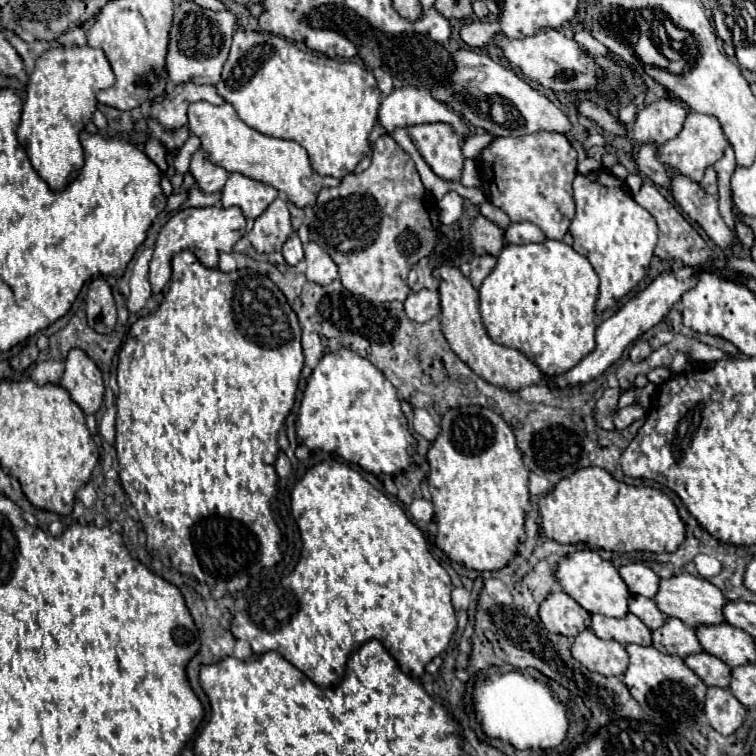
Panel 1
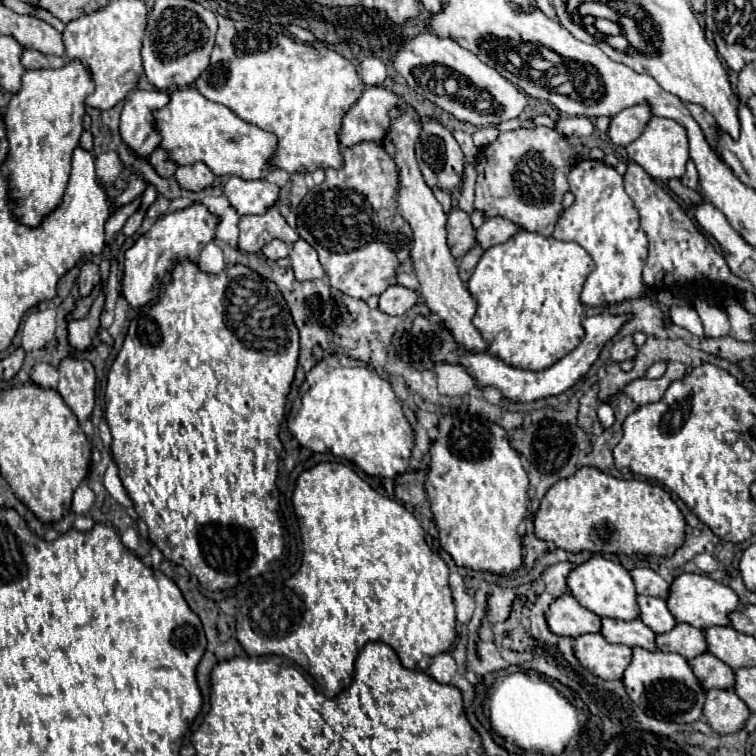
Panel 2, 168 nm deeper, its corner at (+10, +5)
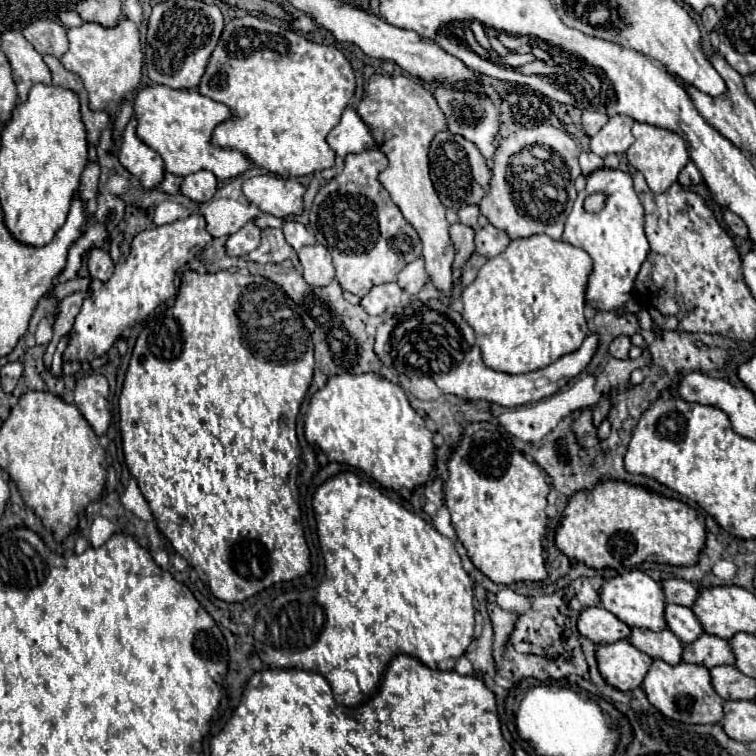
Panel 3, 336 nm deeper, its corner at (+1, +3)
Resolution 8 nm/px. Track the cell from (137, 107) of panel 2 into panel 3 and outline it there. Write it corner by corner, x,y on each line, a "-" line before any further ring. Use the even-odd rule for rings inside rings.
132,116
132,120
128,122
122,134
120,162
130,174
134,174
142,182
142,186
146,188
158,186
164,174
164,160
156,150
152,150
138,138
136,126
138,126
138,120

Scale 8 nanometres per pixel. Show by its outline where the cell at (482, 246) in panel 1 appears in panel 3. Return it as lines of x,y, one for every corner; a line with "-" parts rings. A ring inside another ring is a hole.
456,222
450,226
450,238
454,242
456,248
456,260
454,260
454,268
460,268
476,250
474,246
474,228

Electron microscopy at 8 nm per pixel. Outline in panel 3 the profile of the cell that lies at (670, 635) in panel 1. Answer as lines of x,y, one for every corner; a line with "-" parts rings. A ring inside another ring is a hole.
702,634
694,642
684,644
682,660
712,668
712,666
720,666
720,664
734,664
734,654
724,638
718,638
712,634

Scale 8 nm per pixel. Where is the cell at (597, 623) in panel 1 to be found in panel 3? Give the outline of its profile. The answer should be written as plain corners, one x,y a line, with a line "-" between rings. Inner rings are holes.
632,628
630,644
640,652
660,658
668,664
678,664
682,660
682,642
668,630
648,630
648,628

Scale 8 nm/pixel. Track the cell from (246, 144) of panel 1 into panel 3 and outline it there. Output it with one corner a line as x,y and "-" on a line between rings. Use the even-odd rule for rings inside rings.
160,84
142,88
134,102
134,114
138,118
136,128
138,138
162,156
166,172
188,176
198,170
210,170
216,174
216,178
228,180
252,168
252,162
248,160
246,154
214,146
212,142
214,128
220,122
234,118
234,112
226,104
202,96
198,90
172,90

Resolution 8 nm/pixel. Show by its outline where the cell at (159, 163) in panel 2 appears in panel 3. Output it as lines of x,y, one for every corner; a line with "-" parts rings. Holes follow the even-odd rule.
166,172
166,174
164,174
164,180
162,180
162,184
160,184
160,188
162,188
164,192
168,192
168,194
174,194
174,192
178,192
180,184
182,184
182,176
176,176
176,174

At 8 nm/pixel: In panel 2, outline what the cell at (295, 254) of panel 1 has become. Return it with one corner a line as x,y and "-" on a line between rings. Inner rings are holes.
271,240
269,244
265,244
261,248
263,256
269,258
269,260
279,260
279,258
287,258
289,256
289,244
285,244
283,240

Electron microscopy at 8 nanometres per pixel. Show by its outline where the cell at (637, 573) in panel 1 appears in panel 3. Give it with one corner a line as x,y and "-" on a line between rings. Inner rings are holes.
670,578
670,580
662,580
662,590
664,590
664,598
668,604
682,604
682,606
692,606
694,598
698,596
698,590
694,588
694,584
680,580
680,578

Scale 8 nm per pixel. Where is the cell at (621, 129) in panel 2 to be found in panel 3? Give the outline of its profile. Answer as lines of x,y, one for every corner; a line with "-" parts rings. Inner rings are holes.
616,114
608,120
608,124
590,140
590,150
598,156
606,156
606,154
622,154
626,152
632,144
634,144
634,136
632,136
632,124
634,120
630,116
624,114

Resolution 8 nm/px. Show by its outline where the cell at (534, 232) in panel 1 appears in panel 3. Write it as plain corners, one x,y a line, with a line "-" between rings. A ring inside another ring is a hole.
486,224
482,230
476,232
476,252
486,256
486,258
492,258
492,256
498,256
506,250
506,246
510,244
510,238
504,230
498,230
494,228
492,224

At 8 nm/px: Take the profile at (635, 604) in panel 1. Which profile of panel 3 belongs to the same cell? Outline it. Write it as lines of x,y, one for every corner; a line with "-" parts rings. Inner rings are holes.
668,604
666,612
666,626
680,638
680,642
694,642
694,638
698,638
702,634
702,626
696,620
694,612
686,606
678,606
678,604

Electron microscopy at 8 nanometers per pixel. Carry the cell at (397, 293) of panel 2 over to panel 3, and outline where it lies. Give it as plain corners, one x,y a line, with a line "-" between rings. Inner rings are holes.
394,282
374,286
374,290
370,290
370,294
364,296
360,304
370,316
380,316
402,304
402,288

